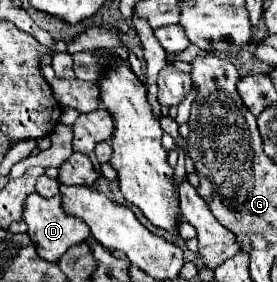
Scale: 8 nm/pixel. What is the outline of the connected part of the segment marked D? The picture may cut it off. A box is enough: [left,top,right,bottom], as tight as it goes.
[23,192,89,262]

